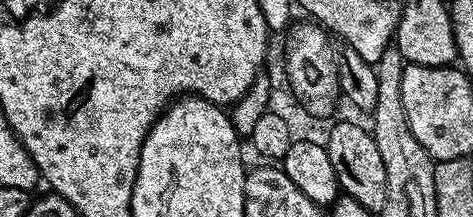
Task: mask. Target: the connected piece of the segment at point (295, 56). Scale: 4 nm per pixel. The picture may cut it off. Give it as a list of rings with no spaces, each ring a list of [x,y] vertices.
[[[313,19],[295,20],[285,30],[286,37],[286,77],[288,88],[297,104],[312,117],[325,119],[335,116],[334,108],[340,102],[338,72],[336,71],[335,46],[330,46],[332,37]]]

